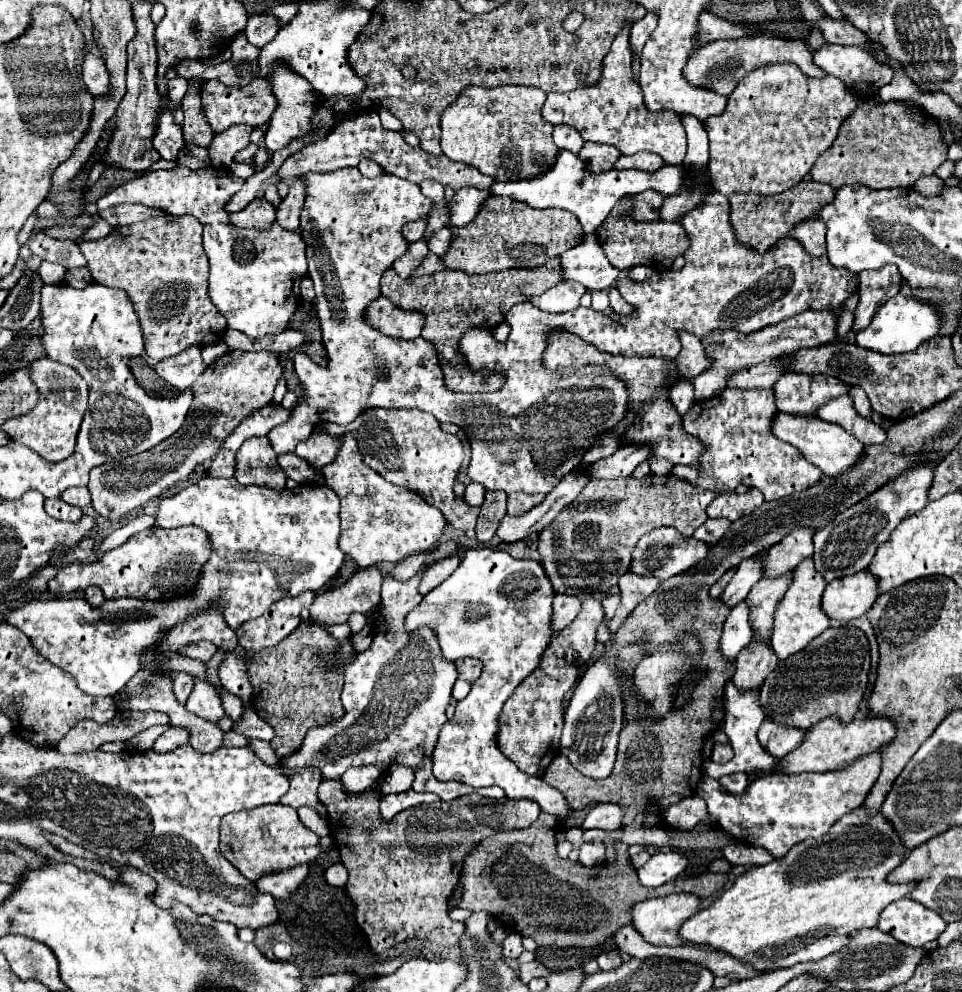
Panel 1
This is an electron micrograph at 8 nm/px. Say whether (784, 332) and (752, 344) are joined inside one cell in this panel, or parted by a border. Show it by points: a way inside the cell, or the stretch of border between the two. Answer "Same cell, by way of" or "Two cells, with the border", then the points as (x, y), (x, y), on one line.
Same cell, by way of (760, 340)

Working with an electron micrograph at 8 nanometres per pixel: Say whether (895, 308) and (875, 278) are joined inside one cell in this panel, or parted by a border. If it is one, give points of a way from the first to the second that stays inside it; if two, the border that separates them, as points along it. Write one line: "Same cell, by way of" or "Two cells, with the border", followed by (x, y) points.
Two cells, with the border (855, 332), (864, 330), (871, 323), (876, 311), (884, 303), (887, 303), (892, 297), (903, 292)

